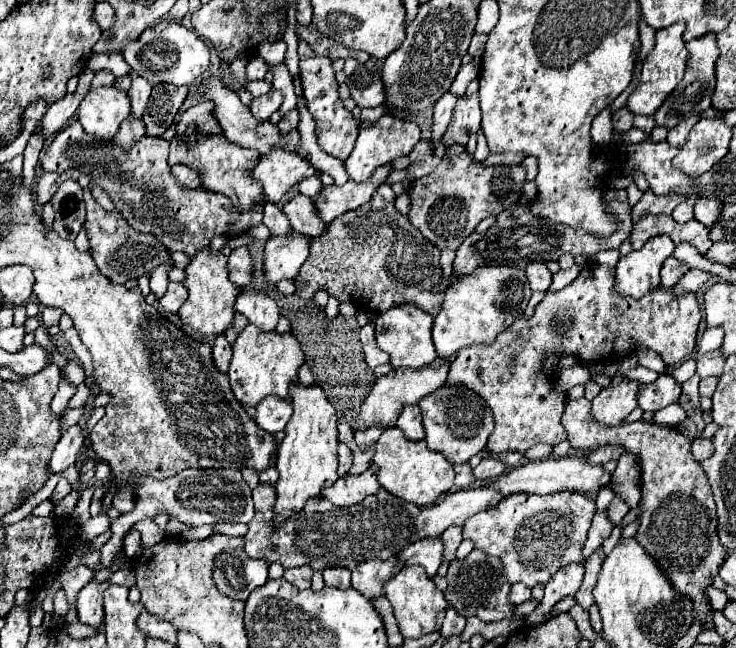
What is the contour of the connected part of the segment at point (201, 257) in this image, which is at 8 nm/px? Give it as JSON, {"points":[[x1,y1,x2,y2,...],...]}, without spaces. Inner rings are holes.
{"points":[[201,249,191,259,191,263,185,271,187,271,185,287,189,289,189,299,179,309,179,317,181,317,183,325,191,327,195,333,199,333,203,337,223,335,231,327,231,321,235,315,233,303,239,293,239,287,233,285,227,277,227,257,221,251]]}

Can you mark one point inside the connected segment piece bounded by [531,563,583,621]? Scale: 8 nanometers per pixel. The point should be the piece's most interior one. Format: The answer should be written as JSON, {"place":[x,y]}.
{"place":[567,580]}

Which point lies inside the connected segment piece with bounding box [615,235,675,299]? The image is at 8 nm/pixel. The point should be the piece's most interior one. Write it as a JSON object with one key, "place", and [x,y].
{"place":[637,273]}

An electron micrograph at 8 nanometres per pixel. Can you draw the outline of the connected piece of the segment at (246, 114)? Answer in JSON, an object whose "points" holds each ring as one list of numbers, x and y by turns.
{"points":[[215,77,207,79,201,85,199,93,207,95,215,103,215,117,219,119,219,123,223,127,223,135,229,137,229,141,233,141,235,145,241,145,245,149,257,149,261,155,263,153,271,153,271,149,285,149,289,153,297,153,297,155,301,155,301,157,307,159,307,153,301,149,301,135,299,135,297,129,289,131,287,135,281,135,279,127,273,125,269,119,257,121,257,117,253,117,251,109,239,101,237,93,231,91,231,89,227,89,227,87,223,87,223,83,219,79,215,79]]}

